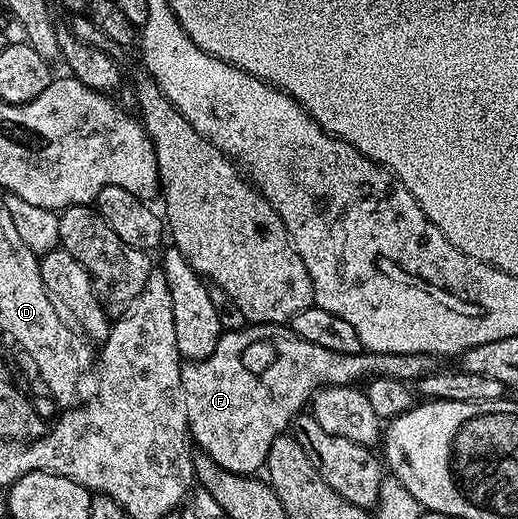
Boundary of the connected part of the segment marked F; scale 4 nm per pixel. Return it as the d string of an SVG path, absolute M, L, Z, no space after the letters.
M254 323L241 331L222 333L211 357L186 362L181 368L181 395L185 399L192 442L209 455L215 465L236 475L256 476L264 468L273 442L290 430L293 420L310 406L313 396L322 387L348 387L371 379L418 381L436 372L437 363L431 355L396 355L364 349L359 353L331 353L331 349L303 341L292 326Z

